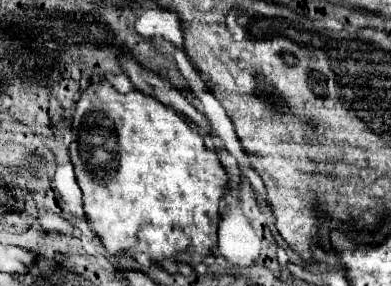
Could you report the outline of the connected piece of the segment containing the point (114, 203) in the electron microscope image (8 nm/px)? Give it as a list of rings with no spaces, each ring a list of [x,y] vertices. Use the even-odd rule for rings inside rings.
[[[101,78],[99,82],[91,82],[83,92],[79,102],[75,104],[75,112],[73,112],[73,122],[71,122],[71,132],[73,132],[73,140],[69,146],[69,154],[71,154],[71,162],[75,166],[75,176],[77,182],[83,190],[83,206],[85,206],[85,214],[87,220],[91,222],[93,230],[97,232],[97,236],[103,240],[107,252],[121,252],[121,250],[139,250],[145,252],[152,264],[159,265],[159,263],[167,258],[173,258],[175,262],[185,262],[195,266],[197,262],[201,262],[201,258],[205,254],[211,252],[213,244],[217,242],[217,212],[219,212],[219,202],[227,192],[227,174],[225,168],[221,166],[217,154],[213,150],[209,150],[205,146],[203,136],[199,134],[199,128],[193,122],[187,122],[185,116],[181,116],[179,112],[175,112],[171,106],[161,104],[159,100],[155,100],[153,96],[147,96],[139,90],[121,94],[113,88],[113,84],[105,78]]]

